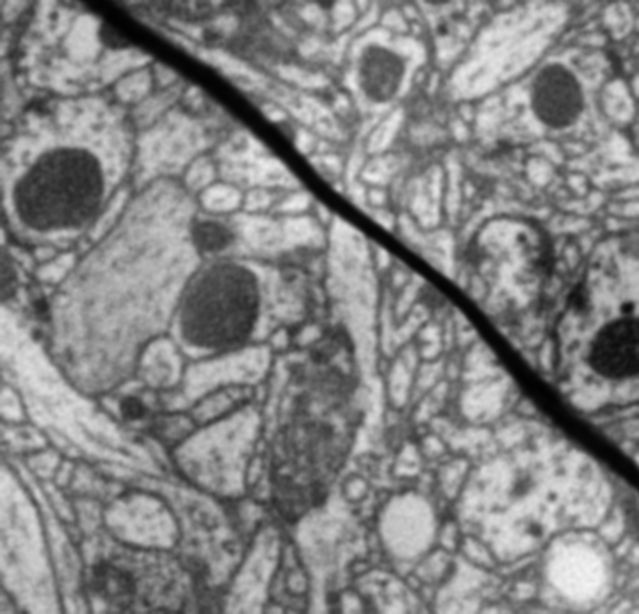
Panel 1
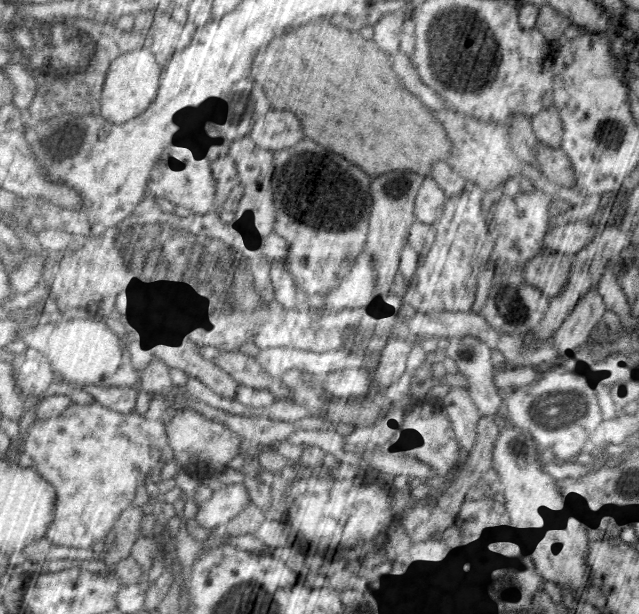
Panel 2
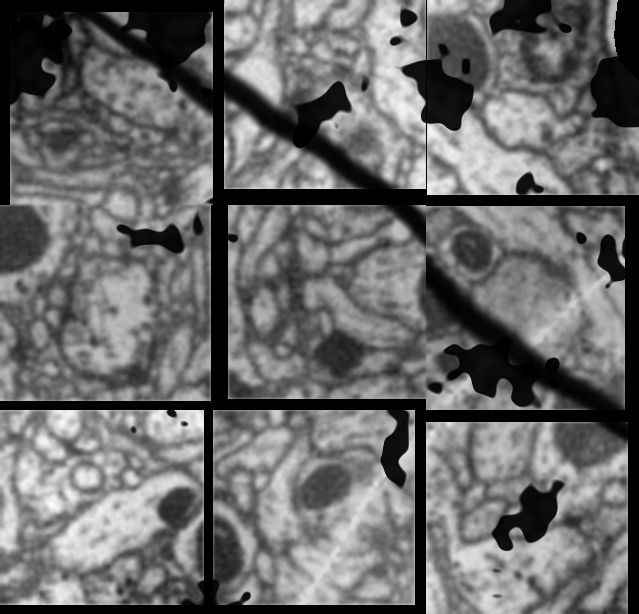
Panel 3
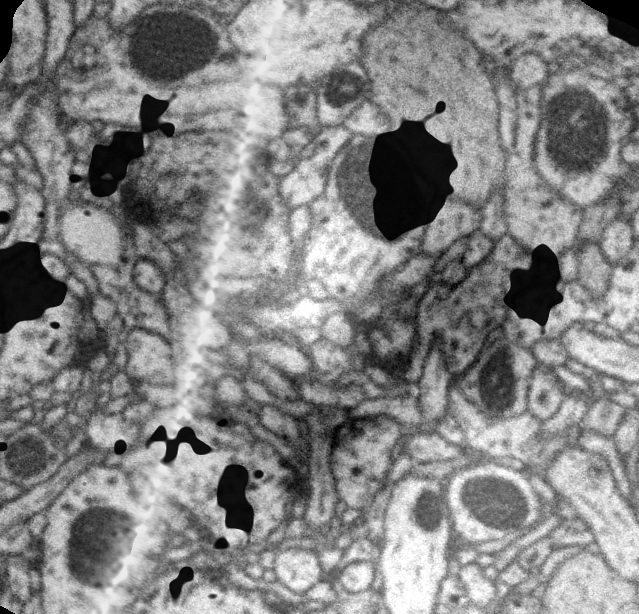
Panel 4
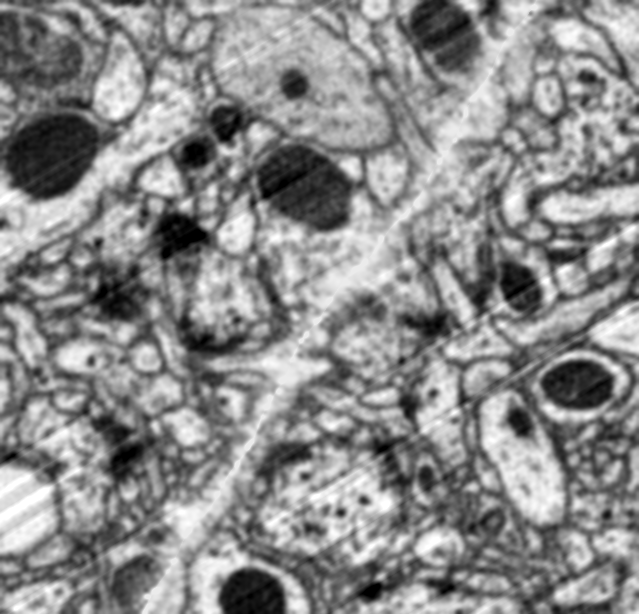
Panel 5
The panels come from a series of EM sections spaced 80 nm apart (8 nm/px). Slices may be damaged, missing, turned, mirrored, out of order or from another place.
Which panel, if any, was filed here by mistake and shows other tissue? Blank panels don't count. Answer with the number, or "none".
none

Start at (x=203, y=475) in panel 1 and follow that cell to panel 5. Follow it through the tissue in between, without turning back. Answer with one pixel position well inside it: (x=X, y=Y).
(x=162, y=178)

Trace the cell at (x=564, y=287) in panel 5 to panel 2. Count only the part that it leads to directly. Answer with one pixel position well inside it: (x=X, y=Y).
(x=548, y=273)

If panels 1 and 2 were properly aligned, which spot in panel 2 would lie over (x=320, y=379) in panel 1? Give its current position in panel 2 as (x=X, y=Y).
(x=239, y=284)

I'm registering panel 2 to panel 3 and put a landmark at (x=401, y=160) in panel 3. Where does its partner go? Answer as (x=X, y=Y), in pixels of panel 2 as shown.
(x=161, y=208)

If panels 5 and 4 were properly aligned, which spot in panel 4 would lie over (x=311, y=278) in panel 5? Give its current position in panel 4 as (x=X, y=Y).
(x=336, y=264)

